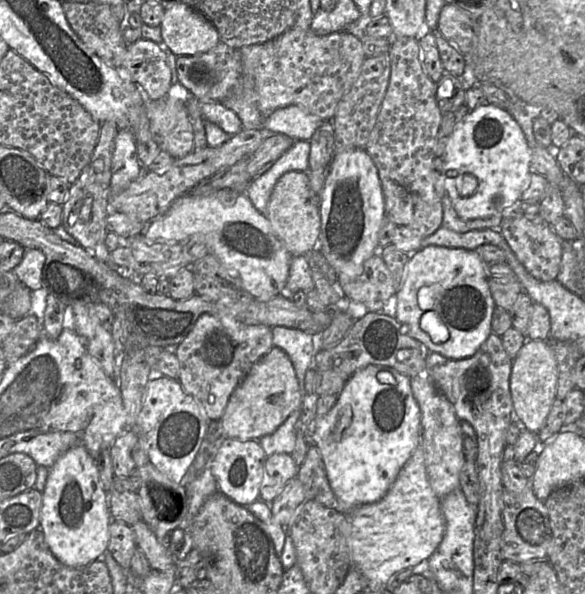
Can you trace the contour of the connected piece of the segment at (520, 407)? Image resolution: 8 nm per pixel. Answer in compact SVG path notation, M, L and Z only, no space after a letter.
M527 339L513 360L510 376L510 392L514 416L521 422L521 428L538 434L550 409L556 400L558 364L550 341Z

